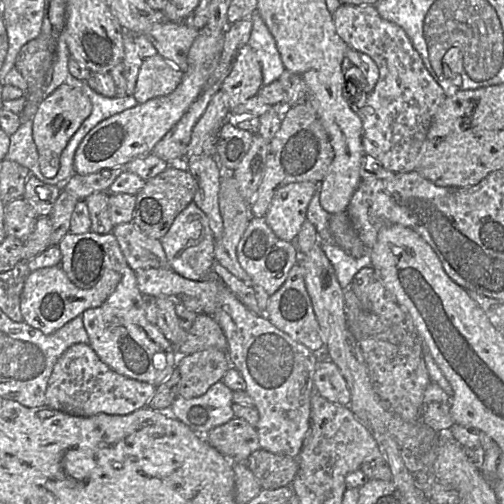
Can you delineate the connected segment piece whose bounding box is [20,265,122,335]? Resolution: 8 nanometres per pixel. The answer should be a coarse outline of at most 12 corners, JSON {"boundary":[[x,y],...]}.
{"boundary":[[60,265],[33,271],[23,321],[50,335],[101,306],[122,275],[106,270],[89,289]]}

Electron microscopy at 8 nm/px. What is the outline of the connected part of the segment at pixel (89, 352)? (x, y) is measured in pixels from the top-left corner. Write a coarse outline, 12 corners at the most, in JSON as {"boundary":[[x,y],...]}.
{"boundary":[[89,344],[69,347],[46,406],[73,416],[127,415],[155,385],[116,373]]}

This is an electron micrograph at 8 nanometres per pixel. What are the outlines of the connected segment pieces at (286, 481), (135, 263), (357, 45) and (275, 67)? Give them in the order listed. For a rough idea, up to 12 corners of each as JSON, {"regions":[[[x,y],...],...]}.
{"regions":[[[263,449],[245,464],[263,490],[291,485],[297,457]],[[133,222],[116,237],[134,271],[169,268],[160,240]],[[341,5],[337,34],[379,69],[346,94],[365,157],[416,170],[447,96],[375,5]],[[255,14],[247,42],[262,67],[263,85],[286,70],[276,42]]]}

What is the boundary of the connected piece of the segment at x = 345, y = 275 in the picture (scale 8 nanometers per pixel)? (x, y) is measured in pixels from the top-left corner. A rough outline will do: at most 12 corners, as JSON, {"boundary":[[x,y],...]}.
{"boundary":[[321,242],[339,284],[350,288],[359,270],[371,266],[369,252],[352,257],[334,242]]}

